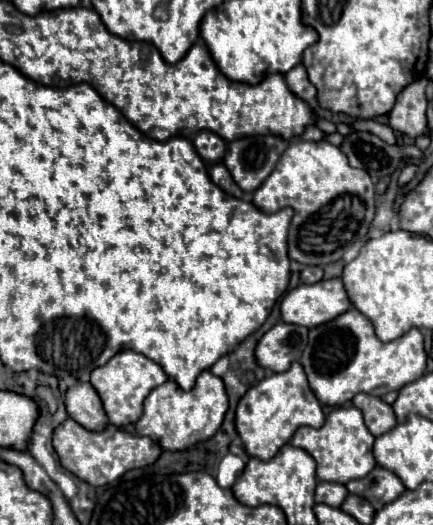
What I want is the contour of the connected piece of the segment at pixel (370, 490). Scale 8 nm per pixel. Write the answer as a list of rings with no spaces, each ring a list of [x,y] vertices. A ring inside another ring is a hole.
[[[376,466],[366,478],[350,480],[346,484],[346,488],[358,496],[372,496],[380,504],[388,504],[388,502],[396,500],[406,490],[402,480],[394,472],[390,472],[382,466]]]

